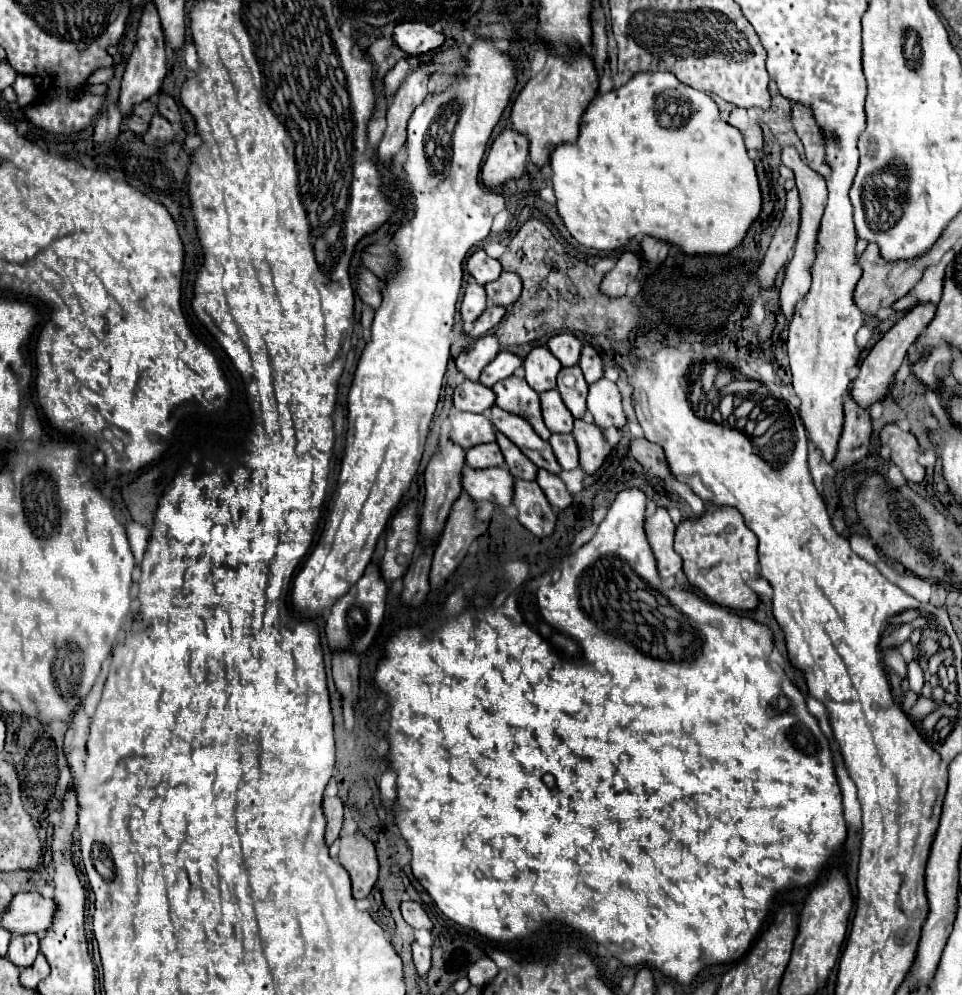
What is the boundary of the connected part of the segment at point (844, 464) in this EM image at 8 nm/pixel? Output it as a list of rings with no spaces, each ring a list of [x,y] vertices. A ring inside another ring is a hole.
[[[852,400],[844,404],[844,428],[838,440],[838,452],[832,462],[836,472],[846,470],[868,458],[868,442],[870,442],[870,412],[856,406]]]

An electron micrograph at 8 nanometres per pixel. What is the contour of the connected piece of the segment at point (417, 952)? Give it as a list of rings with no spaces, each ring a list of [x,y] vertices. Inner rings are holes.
[[[414,942],[414,944],[412,944],[412,954],[414,954],[414,966],[416,966],[418,974],[420,974],[422,978],[426,978],[430,966],[432,966],[430,948],[424,948],[424,946],[420,946],[418,942]]]

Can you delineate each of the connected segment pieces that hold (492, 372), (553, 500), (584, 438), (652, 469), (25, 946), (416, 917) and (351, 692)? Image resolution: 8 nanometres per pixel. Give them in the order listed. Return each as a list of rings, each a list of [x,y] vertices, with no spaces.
[[[502,350],[502,352],[482,370],[480,382],[486,384],[488,388],[492,388],[496,382],[500,382],[500,380],[512,376],[512,372],[514,372],[518,366],[522,366],[522,360],[520,360],[516,354]]]
[[[538,470],[536,482],[540,484],[542,492],[546,494],[548,502],[550,502],[554,508],[564,510],[566,506],[570,506],[572,496],[570,496],[570,492],[566,490],[564,482],[562,482],[556,474],[552,474],[552,472],[548,472],[548,470]]]
[[[576,420],[574,422],[574,430],[572,430],[578,450],[580,450],[580,468],[586,474],[594,474],[604,458],[610,452],[610,444],[604,440],[600,428],[596,424],[588,424],[584,420]]]
[[[634,438],[630,442],[632,456],[646,468],[646,472],[658,480],[674,480],[670,468],[666,466],[666,456],[662,446],[648,442],[646,438]]]
[[[22,934],[22,936],[12,936],[10,940],[10,950],[8,950],[8,958],[20,966],[26,968],[30,964],[34,964],[38,956],[38,936],[36,934]]]
[[[402,902],[402,916],[412,928],[426,928],[432,930],[432,920],[424,912],[424,908],[418,902]]]
[[[334,654],[332,656],[332,676],[342,700],[348,700],[352,708],[358,706],[358,670],[360,660],[356,654]]]

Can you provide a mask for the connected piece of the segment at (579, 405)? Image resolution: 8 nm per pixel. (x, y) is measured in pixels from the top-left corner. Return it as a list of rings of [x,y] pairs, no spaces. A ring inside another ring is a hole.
[[[578,366],[562,368],[558,374],[558,392],[562,394],[562,400],[566,408],[572,412],[574,418],[582,418],[586,412],[586,394],[588,384],[582,378],[582,370]]]

